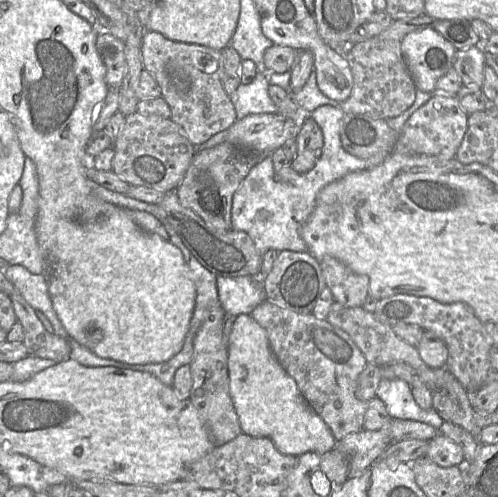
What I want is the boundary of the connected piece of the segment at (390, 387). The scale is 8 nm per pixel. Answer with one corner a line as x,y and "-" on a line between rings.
382,378
376,390
392,419
415,420
431,425
439,431
443,419
433,409
424,410
418,406
412,395
412,386
395,378

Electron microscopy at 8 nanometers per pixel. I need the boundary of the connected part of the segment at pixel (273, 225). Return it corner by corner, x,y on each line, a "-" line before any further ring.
331,105
320,106
310,113
309,117
314,119
322,130
324,145
321,157
309,172
299,174
292,165
276,171
271,156
266,156
250,170
234,193
231,210
232,228
246,232
261,256
270,249
278,252
284,250
308,252
301,230
315,208
318,193
346,174
376,167
389,156
388,153
378,153
362,159
346,152
341,144
341,125
344,116
345,113
341,108

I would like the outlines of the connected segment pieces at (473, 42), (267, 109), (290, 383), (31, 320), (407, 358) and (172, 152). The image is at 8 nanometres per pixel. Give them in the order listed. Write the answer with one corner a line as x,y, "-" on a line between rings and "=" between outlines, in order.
436,19
433,30
440,33
456,50
467,50
473,46
481,46
481,40
471,22
462,19
=
259,73
250,84
240,84
230,99
234,104
237,120
251,114
273,114
277,107
272,101
268,88
270,85
267,73
=
250,315
234,318
227,351
230,396
242,433
269,438
280,453
295,457
335,448
337,440
330,428
307,403
296,381
275,357
265,330
=
18,290
12,292
10,300
17,321
23,327
23,344
28,349
29,355
53,360
56,364
70,359
71,348
68,342
45,329
36,311
=
335,301
326,320
331,325
342,329
350,335
368,363
377,366
389,366
393,363
403,362
415,369
428,368
414,346
400,339
394,333
391,326
379,321
374,313
366,311
363,307
349,308
=
138,111
125,117
125,125
112,147
115,150
114,174
131,186
152,188
162,193
176,190
197,150
183,128
170,118
143,115

